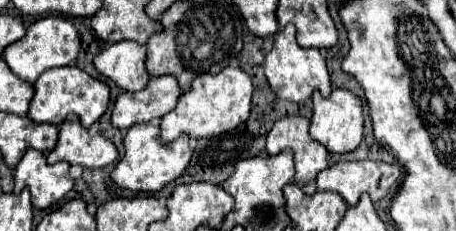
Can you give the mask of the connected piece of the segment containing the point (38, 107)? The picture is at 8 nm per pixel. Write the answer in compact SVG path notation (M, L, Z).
M77 65L57 67L41 73L41 77L35 81L35 95L31 99L31 107L27 115L37 123L61 125L69 113L77 113L81 117L81 125L91 127L107 111L109 97L111 97L111 89L105 81L91 77Z

